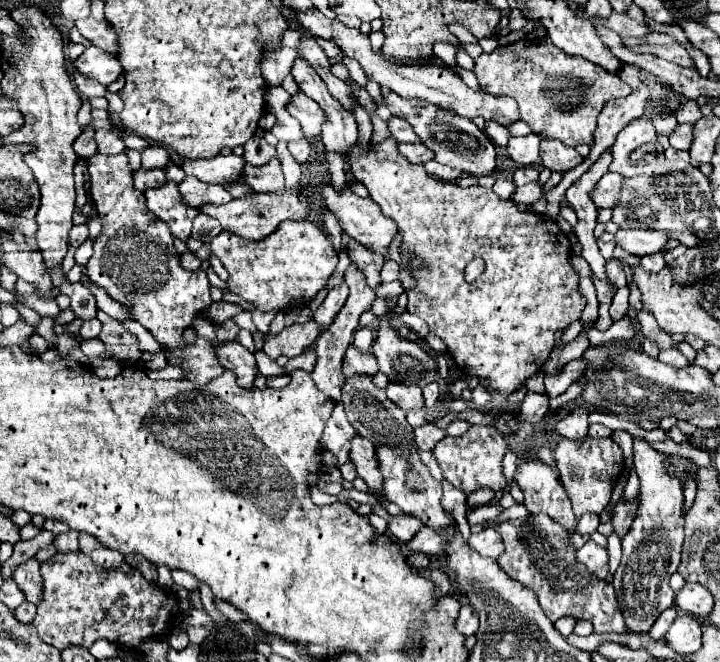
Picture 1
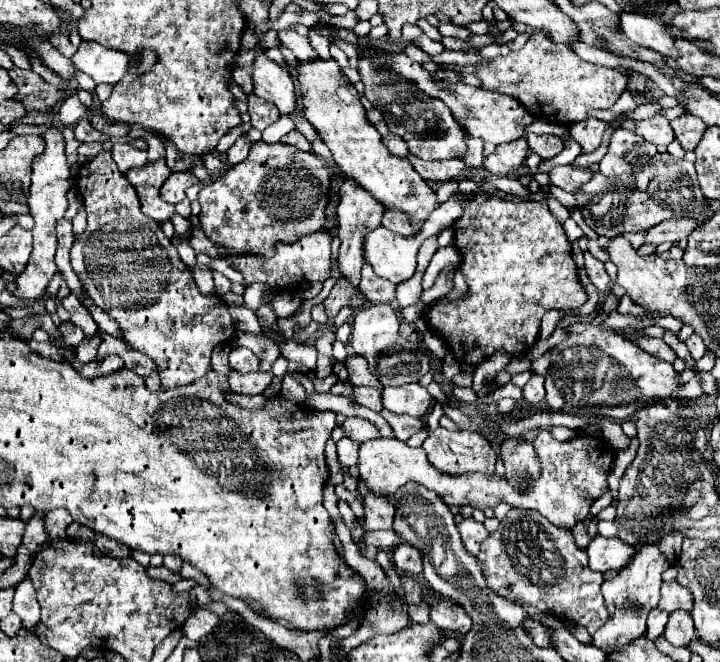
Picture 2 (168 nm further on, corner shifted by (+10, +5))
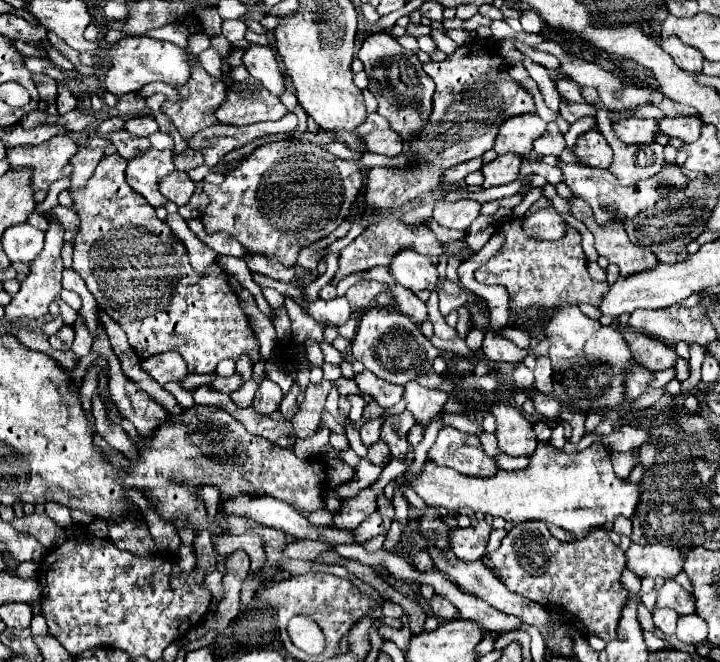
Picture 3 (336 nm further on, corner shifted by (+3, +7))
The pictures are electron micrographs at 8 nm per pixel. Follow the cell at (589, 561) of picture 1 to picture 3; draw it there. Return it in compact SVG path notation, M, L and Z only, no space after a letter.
M632 542L626 550L626 568L640 578L674 578L678 572L682 572L682 556L684 552L674 546L640 546Z

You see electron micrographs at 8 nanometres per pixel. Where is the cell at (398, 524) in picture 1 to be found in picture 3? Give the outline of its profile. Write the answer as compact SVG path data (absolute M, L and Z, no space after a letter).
M376 480L372 486L360 490L352 498L342 498L340 514L334 516L334 526L344 530L356 530L370 514L378 512L378 496L384 490L384 482Z

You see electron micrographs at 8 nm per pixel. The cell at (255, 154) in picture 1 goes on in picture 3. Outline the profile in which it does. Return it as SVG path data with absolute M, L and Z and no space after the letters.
M278 140L256 148L248 158L242 160L240 168L226 174L220 184L204 182L204 192L208 194L210 204L204 210L202 222L208 234L226 232L234 236L246 248L246 252L274 258L284 266L294 266L300 248L326 238L342 224L352 202L356 200L356 194L362 188L362 182L364 176L358 162L340 160L318 144L296 144Z

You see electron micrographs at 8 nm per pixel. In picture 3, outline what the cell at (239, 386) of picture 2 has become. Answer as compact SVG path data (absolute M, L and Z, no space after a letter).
M264 378L264 382L260 384L260 388L256 392L256 398L254 398L256 412L260 412L260 414L274 412L278 408L280 400L282 400L280 386L276 382L272 382L270 378Z

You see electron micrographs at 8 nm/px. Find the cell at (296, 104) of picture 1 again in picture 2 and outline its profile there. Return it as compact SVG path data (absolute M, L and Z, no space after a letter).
M265 54L253 60L253 90L257 96L273 102L281 114L293 114L297 106L295 84L287 68L269 60Z

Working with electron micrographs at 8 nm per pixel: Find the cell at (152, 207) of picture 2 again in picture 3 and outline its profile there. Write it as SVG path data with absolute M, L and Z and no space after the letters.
M148 148L146 156L136 156L128 160L126 180L138 194L148 200L152 208L160 208L166 206L168 200L164 200L164 196L160 194L158 180L172 172L176 172L172 150Z

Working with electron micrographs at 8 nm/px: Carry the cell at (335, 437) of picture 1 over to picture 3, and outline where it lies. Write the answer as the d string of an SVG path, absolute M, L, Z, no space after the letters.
M402 412L398 416L390 416L380 430L380 440L388 444L392 456L402 456L408 450L408 442L406 442L406 432L416 424L416 420L412 418L410 412Z

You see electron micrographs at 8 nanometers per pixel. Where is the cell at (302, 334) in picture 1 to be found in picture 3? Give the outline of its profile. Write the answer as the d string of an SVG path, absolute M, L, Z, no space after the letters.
M236 372L236 374L232 374L230 378L216 378L216 382L210 384L210 386L216 388L216 390L220 390L220 392L236 392L236 390L242 388L242 384L244 384L242 374Z

